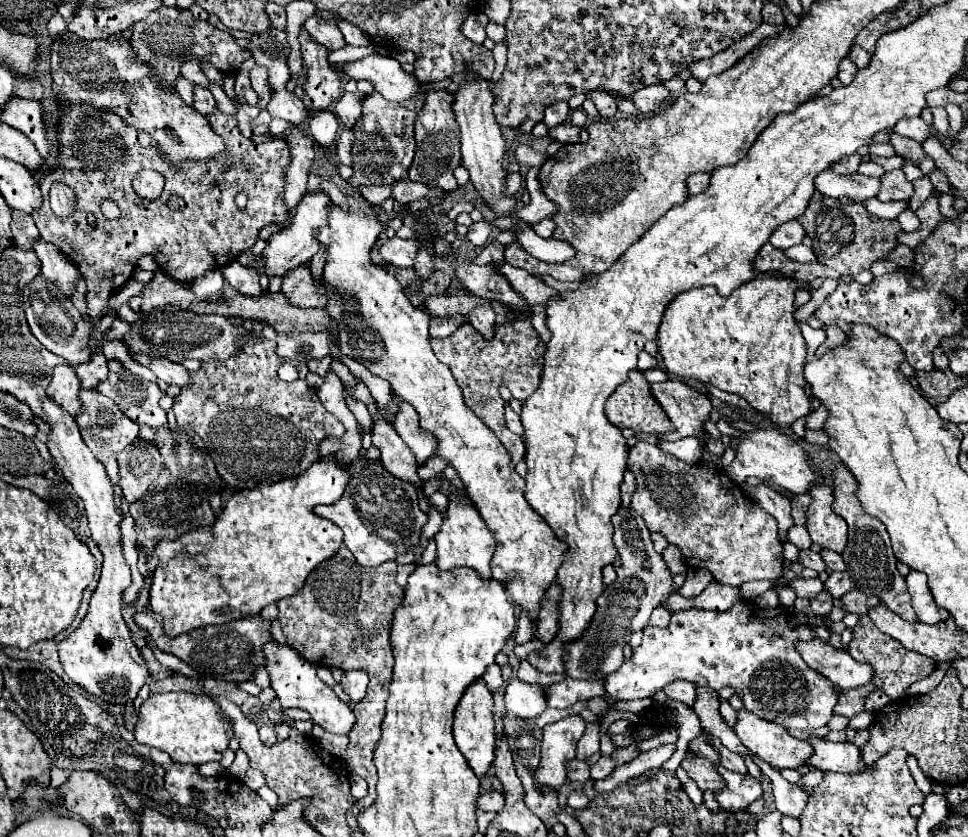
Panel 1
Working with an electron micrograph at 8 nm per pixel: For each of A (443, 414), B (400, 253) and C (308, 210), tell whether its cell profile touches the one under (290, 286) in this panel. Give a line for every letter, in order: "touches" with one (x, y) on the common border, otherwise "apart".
A: touches (327, 294)
B: apart
C: touches (292, 268)

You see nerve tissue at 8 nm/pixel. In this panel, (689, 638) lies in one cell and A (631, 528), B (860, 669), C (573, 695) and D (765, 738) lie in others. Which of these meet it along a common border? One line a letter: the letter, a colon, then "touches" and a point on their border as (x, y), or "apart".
A: touches (614, 670)
B: touches (810, 666)
C: touches (605, 688)
D: touches (764, 719)

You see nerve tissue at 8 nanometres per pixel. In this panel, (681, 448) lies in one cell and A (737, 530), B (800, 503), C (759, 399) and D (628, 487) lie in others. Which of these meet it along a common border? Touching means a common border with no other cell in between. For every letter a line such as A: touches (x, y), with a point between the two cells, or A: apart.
A: touches (674, 456)
B: apart
C: apart
D: apart

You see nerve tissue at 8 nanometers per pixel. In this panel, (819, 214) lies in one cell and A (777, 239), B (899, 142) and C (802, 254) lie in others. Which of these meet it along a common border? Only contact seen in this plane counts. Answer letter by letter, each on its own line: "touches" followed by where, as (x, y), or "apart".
A: touches (801, 225)
B: apart
C: touches (814, 254)

